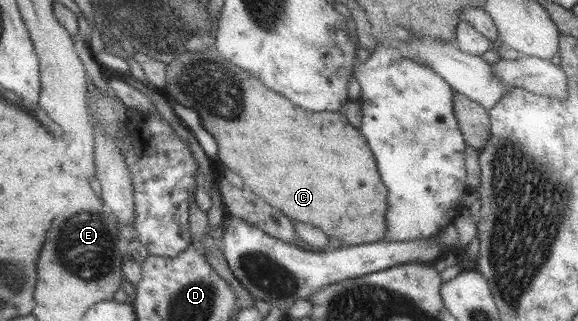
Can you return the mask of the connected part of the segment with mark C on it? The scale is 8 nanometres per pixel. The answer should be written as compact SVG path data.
M207 48L203 51L187 52L178 55L172 62L165 64L166 84L161 89L161 93L166 98L172 98L174 103L190 108L198 114L199 123L201 126L215 139L217 145L217 159L222 163L224 168L231 169L235 175L238 175L243 182L243 186L252 193L262 198L270 207L278 209L286 217L294 219L294 221L302 221L318 227L324 235L338 239L344 246L360 245L362 243L372 243L372 241L384 240L386 235L386 220L384 220L384 213L386 213L386 187L382 184L378 174L377 163L375 162L373 153L366 143L359 128L354 127L346 119L346 116L339 112L317 112L307 111L301 109L291 103L284 96L266 89L260 81L254 77L246 74L246 71L235 67L230 61L225 61L213 49Z

